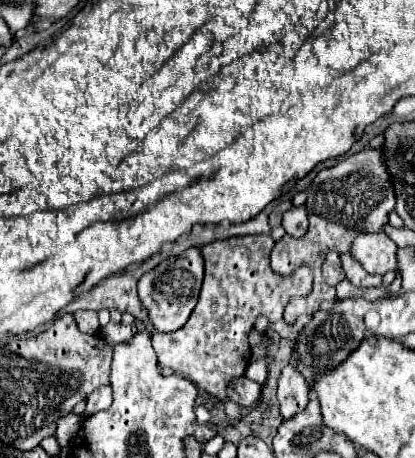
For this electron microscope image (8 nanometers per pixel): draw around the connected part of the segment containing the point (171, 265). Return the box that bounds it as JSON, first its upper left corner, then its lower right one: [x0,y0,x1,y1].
[138,247,204,331]

